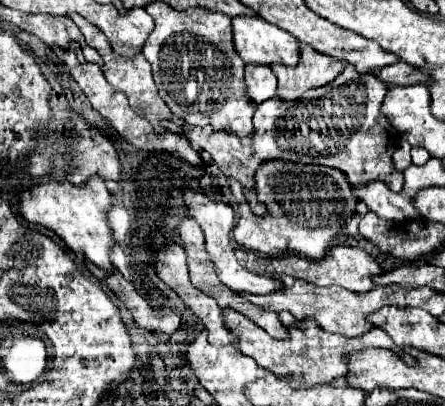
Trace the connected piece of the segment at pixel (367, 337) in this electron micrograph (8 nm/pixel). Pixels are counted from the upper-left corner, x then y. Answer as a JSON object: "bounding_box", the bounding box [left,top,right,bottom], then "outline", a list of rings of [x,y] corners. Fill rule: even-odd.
{"bounding_box":[223,309,415,389],"outline":[[[223,309],[223,321],[225,321],[225,327],[231,333],[235,333],[243,355],[255,359],[259,367],[275,373],[277,377],[291,375],[293,379],[289,379],[289,383],[293,389],[323,385],[323,383],[331,383],[337,377],[343,377],[348,371],[348,353],[361,351],[367,347],[387,347],[387,349],[397,351],[401,355],[401,359],[405,359],[409,365],[415,365],[415,359],[407,357],[401,348],[395,346],[393,339],[389,339],[389,335],[377,327],[367,331],[365,335],[348,339],[340,334],[323,331],[313,319],[295,321],[295,317],[289,311],[281,311],[279,321],[283,323],[285,329],[291,329],[291,335],[287,339],[277,341],[277,339],[269,337],[263,329],[257,329],[257,325],[253,325],[253,321],[249,321],[247,317],[241,317],[241,313],[237,313],[233,309]]]}

